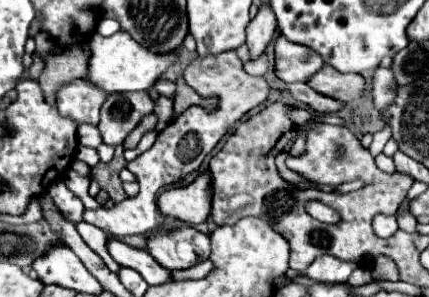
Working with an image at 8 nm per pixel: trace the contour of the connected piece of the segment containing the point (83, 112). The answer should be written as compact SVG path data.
M76 79L74 83L58 91L58 111L64 117L74 119L78 125L80 123L98 125L98 111L104 101L106 93L98 91L90 83L84 83L82 79Z

